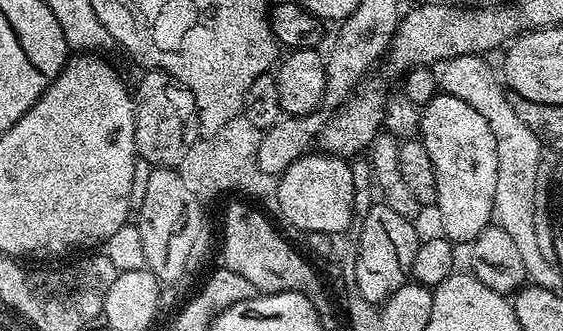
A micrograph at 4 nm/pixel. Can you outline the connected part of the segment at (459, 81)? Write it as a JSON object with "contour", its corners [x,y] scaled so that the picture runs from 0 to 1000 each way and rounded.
{"contour":[[[838,160],[815,166],[789,187],[780,208],[780,269],[785,281],[808,287],[808,299],[822,299],[835,323],[844,323],[858,360],[865,360],[865,384],[872,384],[872,408],[879,408],[879,444],[886,468],[886,541],[879,541],[879,613],[876,650],[879,674],[908,710],[908,725],[954,728],[950,713],[950,625],[957,613],[954,550],[963,544],[961,447],[964,429],[929,372],[902,308],[899,260],[892,236],[876,224],[860,169]]]}

